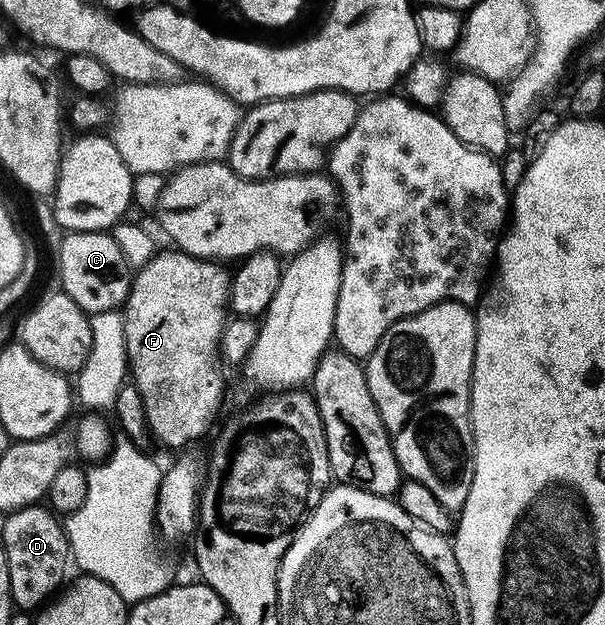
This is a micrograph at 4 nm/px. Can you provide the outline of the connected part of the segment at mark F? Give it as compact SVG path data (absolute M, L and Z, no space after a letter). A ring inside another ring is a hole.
M169 250L170 252L155 251L154 256L147 264L133 273L130 281L130 292L126 296L126 302L121 309L122 325L124 326L124 342L126 343L126 358L128 361L128 372L132 377L132 382L138 387L138 393L144 406L146 415L146 426L151 437L154 436L162 444L167 444L170 448L182 448L185 444L193 442L197 436L202 436L206 432L206 427L214 420L214 415L218 412L218 407L222 404L222 391L226 384L222 381L223 365L220 363L220 345L222 342L222 331L226 328L228 319L228 305L230 302L230 277L229 271L225 272L223 265L217 260L201 260L195 256L189 256L186 252Z

